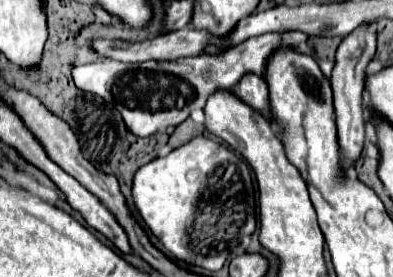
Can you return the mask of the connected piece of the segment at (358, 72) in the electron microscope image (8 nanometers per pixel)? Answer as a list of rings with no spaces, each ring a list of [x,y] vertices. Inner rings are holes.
[[[361,25],[357,31],[343,37],[339,49],[337,49],[337,61],[331,73],[331,87],[335,97],[335,113],[337,113],[337,137],[341,151],[345,157],[355,163],[363,149],[365,139],[365,111],[363,111],[363,89],[365,89],[365,67],[375,55],[377,45],[377,33],[373,31],[373,25]]]

